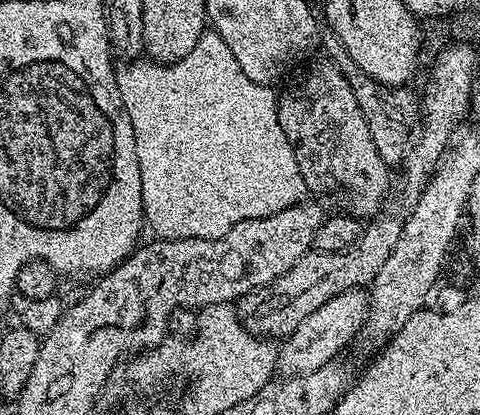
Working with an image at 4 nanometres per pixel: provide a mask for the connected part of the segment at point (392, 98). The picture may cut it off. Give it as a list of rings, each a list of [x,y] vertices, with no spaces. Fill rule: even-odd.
[[[325,32],[322,43],[323,39],[327,58],[339,67],[349,86],[355,91],[356,101],[359,103],[360,111],[364,113],[364,119],[367,120],[369,134],[372,135],[372,140],[376,143],[379,155],[383,157],[388,166],[397,166],[401,162],[402,154],[405,153],[406,146],[409,145],[412,136],[412,129],[409,129],[406,124],[413,117],[415,120],[416,117],[416,93],[413,93],[410,87],[391,87],[378,84],[376,79],[372,79],[356,65],[356,59],[352,59],[334,33]]]

